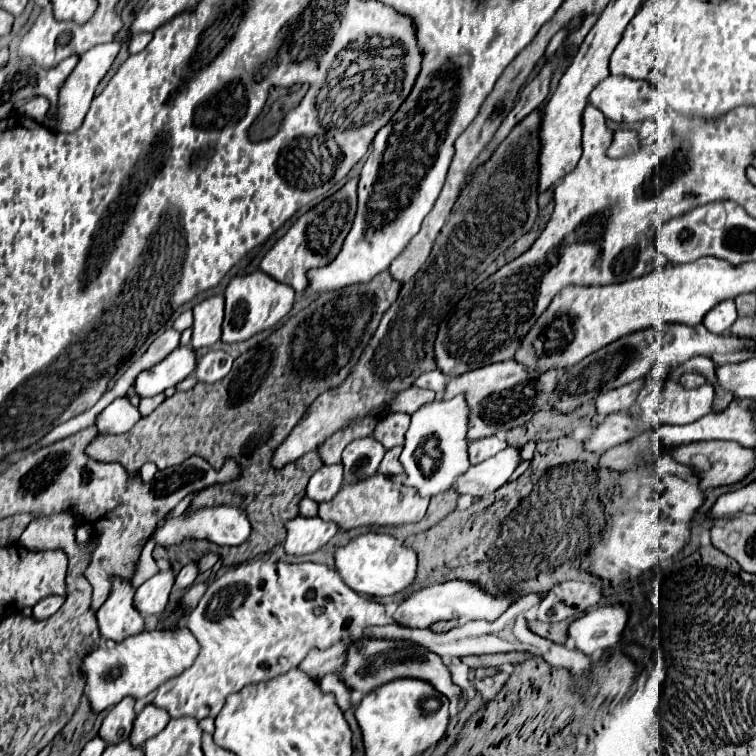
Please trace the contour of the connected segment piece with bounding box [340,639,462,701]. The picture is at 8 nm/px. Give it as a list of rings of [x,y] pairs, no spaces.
[[[360,639],[348,649],[348,663],[344,665],[344,671],[340,671],[340,677],[348,679],[348,683],[352,683],[352,687],[356,687],[356,691],[362,693],[370,693],[394,679],[422,679],[434,685],[440,693],[444,693],[450,699],[458,701],[462,697],[462,687],[452,681],[452,673],[444,665],[442,657],[408,641]]]

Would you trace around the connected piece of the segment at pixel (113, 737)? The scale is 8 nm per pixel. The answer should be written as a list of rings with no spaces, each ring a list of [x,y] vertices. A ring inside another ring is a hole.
[[[122,699],[116,707],[110,709],[110,713],[106,715],[102,727],[100,727],[100,737],[108,743],[120,743],[126,741],[132,733],[132,725],[136,719],[136,711],[134,711],[134,699]]]

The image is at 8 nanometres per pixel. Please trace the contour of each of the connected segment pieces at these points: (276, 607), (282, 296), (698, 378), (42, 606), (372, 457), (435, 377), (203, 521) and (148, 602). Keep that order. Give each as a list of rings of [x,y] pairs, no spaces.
[[[248,561],[242,565],[230,567],[222,577],[216,577],[206,593],[202,595],[198,607],[190,613],[186,627],[200,643],[200,653],[194,659],[192,667],[180,673],[178,677],[168,679],[164,685],[158,687],[154,695],[154,705],[162,707],[170,713],[170,717],[194,717],[206,719],[216,717],[226,697],[244,689],[246,685],[272,679],[280,673],[286,673],[298,667],[304,657],[314,647],[332,647],[344,639],[344,635],[360,635],[364,627],[372,625],[390,625],[392,617],[384,605],[364,599],[362,595],[354,593],[340,575],[320,563],[270,563],[270,561]]]
[[[254,271],[244,277],[234,277],[226,287],[224,299],[226,299],[226,315],[222,325],[222,341],[238,343],[274,327],[282,317],[286,317],[294,305],[294,291],[292,287],[274,281],[266,273]]]
[[[684,373],[684,375],[680,377],[680,385],[682,385],[682,387],[688,387],[688,389],[700,387],[700,385],[704,385],[704,383],[706,383],[706,379],[704,379],[700,373]]]
[[[60,595],[46,597],[46,599],[42,599],[40,603],[34,605],[34,617],[36,619],[48,619],[48,617],[52,617],[60,609],[62,603],[64,603],[64,597],[60,597]]]
[[[362,437],[352,441],[342,453],[344,467],[344,483],[356,483],[360,479],[368,479],[376,473],[386,449],[382,443],[370,437]]]
[[[434,369],[434,371],[428,371],[428,373],[422,373],[416,381],[414,381],[416,387],[420,389],[432,389],[436,395],[442,395],[444,393],[444,387],[446,387],[446,377],[442,371]]]
[[[208,507],[208,509],[200,509],[192,515],[180,515],[176,519],[162,519],[154,531],[154,539],[156,545],[176,545],[182,543],[184,539],[192,537],[192,539],[206,539],[212,541],[216,545],[228,545],[228,547],[236,547],[242,545],[250,535],[250,521],[244,515],[244,511],[236,509],[236,507]]]
[[[170,569],[158,571],[146,583],[136,589],[134,607],[144,615],[160,615],[168,605],[168,595],[174,585],[174,573]]]

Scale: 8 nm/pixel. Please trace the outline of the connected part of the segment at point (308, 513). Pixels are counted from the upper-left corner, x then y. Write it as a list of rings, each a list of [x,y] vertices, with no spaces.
[[[304,497],[302,503],[300,503],[300,515],[302,517],[316,517],[318,515],[318,503],[308,499],[308,497]]]

